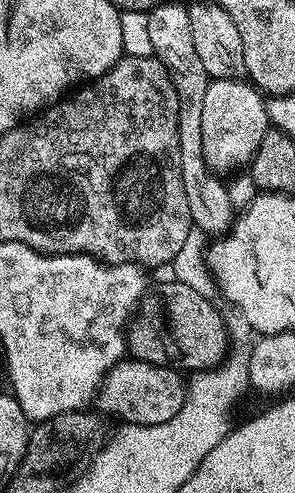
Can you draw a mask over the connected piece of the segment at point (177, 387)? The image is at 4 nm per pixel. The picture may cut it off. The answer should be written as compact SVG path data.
M136 359L122 360L114 367L105 378L99 394L100 404L105 404L104 412L114 413L123 421L121 423L129 427L167 423L179 415L186 399L187 381L178 370L170 369L168 365L152 365Z

